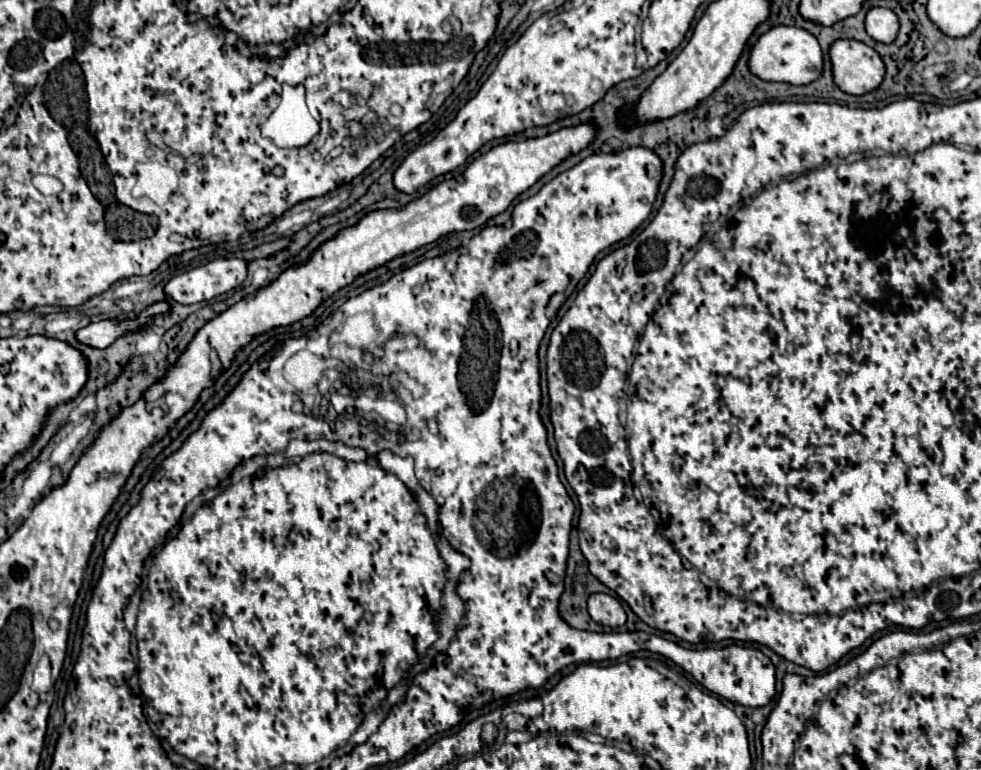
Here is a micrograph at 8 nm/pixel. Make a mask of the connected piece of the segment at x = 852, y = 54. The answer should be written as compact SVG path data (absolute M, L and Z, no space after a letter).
M836 41L830 47L834 83L850 95L864 95L880 87L886 67L880 55L860 41Z

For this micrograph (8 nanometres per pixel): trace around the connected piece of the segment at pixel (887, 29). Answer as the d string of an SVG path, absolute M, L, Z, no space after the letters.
M872 7L866 15L866 31L872 39L880 43L892 43L898 37L900 21L890 9Z

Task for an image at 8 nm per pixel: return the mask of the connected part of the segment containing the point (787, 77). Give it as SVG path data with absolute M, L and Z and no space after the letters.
M778 25L772 27L768 33L760 35L756 45L750 51L750 71L764 81L784 81L790 85L808 85L822 75L822 49L818 39L800 27L786 27Z

